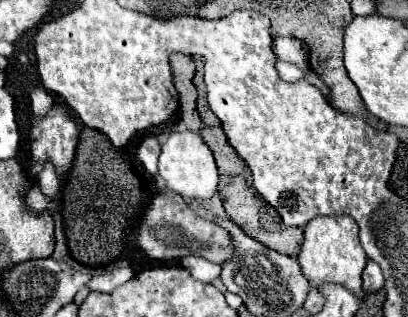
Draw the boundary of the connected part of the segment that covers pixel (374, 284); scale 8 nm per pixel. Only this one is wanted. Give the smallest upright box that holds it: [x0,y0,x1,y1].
[362,260,384,292]

